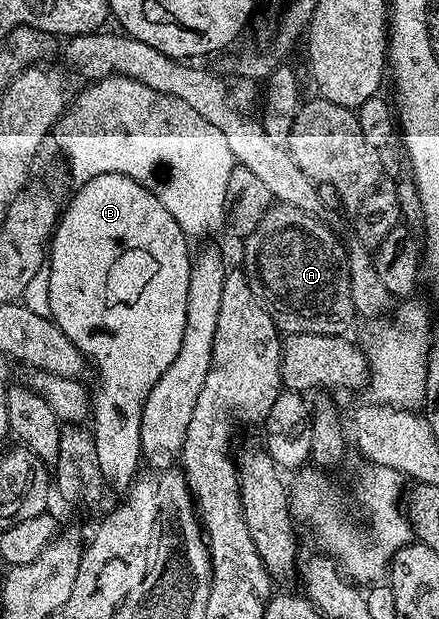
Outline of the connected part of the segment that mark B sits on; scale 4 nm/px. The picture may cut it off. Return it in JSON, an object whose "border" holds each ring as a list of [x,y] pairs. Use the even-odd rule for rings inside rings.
{"border":[[[104,173],[100,177],[90,179],[89,182],[79,186],[78,192],[70,199],[70,204],[64,207],[61,212],[57,227],[53,231],[53,236],[49,241],[48,250],[48,294],[52,300],[52,313],[50,318],[62,332],[80,348],[83,355],[91,364],[94,363],[102,370],[99,377],[98,388],[92,391],[92,434],[96,445],[96,457],[100,461],[100,473],[107,484],[110,483],[119,493],[130,490],[134,484],[136,476],[139,474],[138,462],[143,462],[142,442],[140,441],[140,425],[142,424],[142,406],[148,397],[148,393],[164,377],[164,373],[176,361],[176,355],[180,353],[180,343],[184,341],[184,325],[188,317],[188,281],[190,280],[190,268],[192,266],[192,254],[190,255],[191,244],[188,236],[176,225],[176,217],[160,205],[160,201],[148,189],[144,189],[136,181],[124,177],[120,173]]]}

